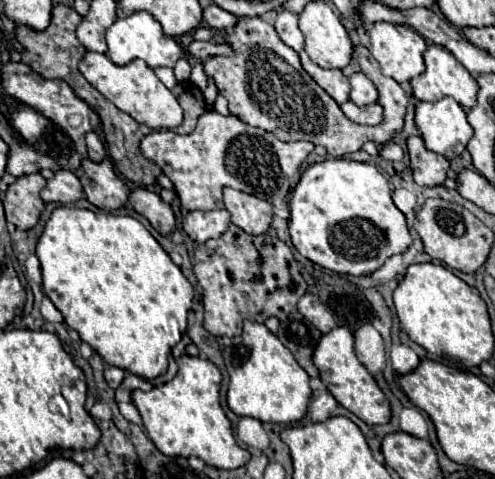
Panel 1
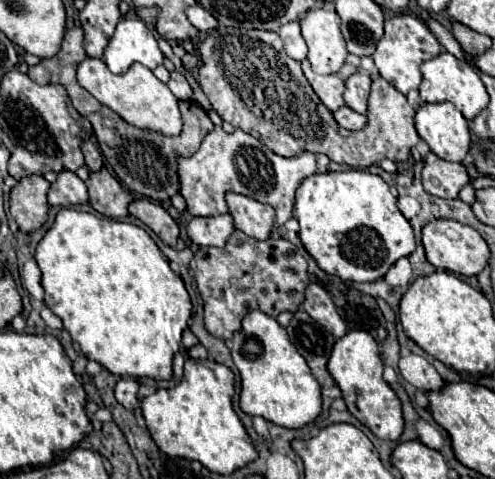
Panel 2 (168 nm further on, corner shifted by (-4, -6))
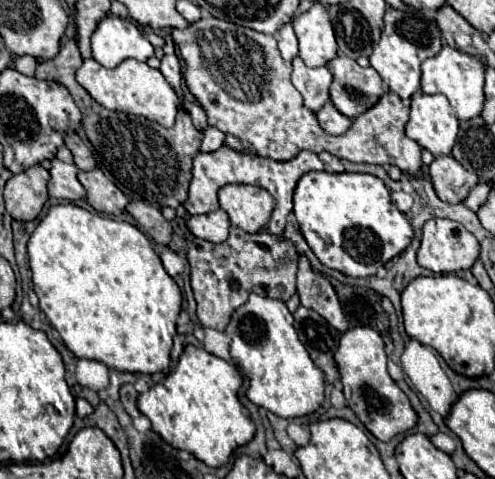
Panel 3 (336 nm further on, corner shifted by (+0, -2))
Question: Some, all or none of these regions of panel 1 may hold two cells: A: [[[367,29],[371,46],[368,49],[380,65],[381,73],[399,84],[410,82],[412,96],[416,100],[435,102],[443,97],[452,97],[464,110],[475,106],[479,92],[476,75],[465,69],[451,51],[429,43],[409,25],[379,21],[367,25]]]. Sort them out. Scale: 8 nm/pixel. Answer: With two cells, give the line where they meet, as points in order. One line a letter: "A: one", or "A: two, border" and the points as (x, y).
A: two, border (429, 43), (422, 53), (424, 69), (410, 81)

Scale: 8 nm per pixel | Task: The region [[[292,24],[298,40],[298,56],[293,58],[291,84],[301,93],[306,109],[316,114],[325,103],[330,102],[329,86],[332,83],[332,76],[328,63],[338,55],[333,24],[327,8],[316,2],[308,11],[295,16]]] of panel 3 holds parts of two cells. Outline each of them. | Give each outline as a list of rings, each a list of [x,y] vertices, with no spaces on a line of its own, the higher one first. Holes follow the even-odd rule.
[[[320,3],[304,11],[292,20],[298,40],[298,56],[307,67],[328,66],[338,55],[333,24],[327,8]]]
[[[299,56],[293,58],[291,84],[301,93],[306,109],[316,114],[330,102],[329,86],[332,83],[328,66],[307,67]]]

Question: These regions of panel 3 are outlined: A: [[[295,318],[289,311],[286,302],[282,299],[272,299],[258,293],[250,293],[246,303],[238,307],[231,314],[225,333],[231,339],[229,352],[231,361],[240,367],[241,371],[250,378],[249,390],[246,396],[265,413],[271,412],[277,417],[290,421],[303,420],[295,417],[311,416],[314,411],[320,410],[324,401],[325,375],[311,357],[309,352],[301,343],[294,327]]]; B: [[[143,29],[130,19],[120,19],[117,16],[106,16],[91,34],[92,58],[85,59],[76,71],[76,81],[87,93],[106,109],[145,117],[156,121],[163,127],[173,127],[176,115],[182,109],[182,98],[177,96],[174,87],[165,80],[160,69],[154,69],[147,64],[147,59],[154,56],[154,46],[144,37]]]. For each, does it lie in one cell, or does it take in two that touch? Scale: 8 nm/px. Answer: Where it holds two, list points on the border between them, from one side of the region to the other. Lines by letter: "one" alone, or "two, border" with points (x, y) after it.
A: one
B: two, border (91, 58), (108, 67), (115, 66), (125, 58), (130, 57), (145, 62)

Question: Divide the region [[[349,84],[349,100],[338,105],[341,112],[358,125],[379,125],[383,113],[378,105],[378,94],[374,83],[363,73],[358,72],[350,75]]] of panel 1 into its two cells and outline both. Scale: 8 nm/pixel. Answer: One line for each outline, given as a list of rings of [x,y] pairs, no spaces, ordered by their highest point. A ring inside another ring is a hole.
[[[353,73],[349,77],[349,100],[357,106],[378,104],[377,89],[363,73]]]
[[[347,100],[338,107],[341,108],[341,112],[345,114],[345,117],[358,123],[358,125],[379,125],[383,117],[382,108],[378,104],[357,106],[351,100]]]

